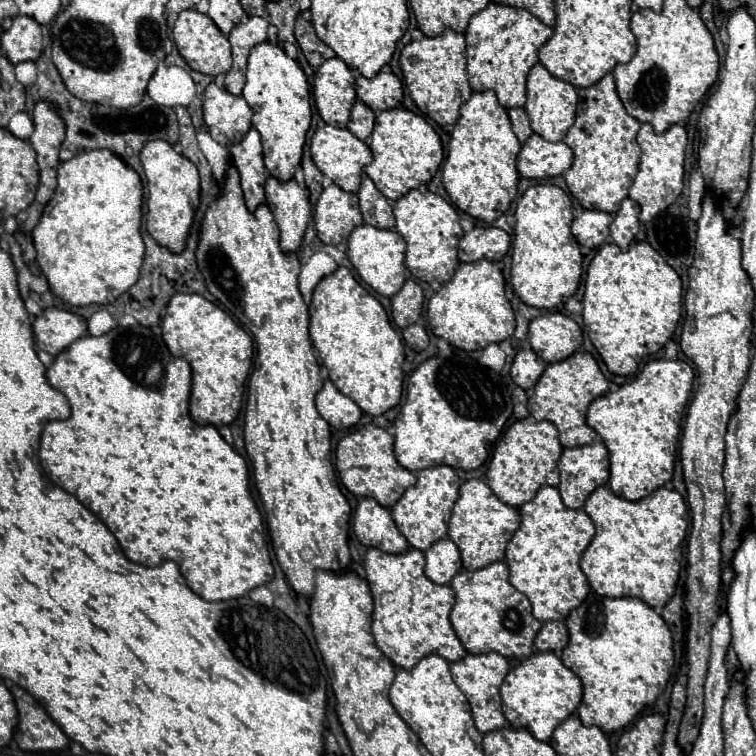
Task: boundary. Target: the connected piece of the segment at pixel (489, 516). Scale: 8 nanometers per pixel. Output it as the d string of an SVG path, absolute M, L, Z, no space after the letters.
M469 479L459 489L459 499L449 519L449 539L459 547L463 567L467 571L475 571L505 559L505 547L513 533L519 529L519 523L521 519L515 507L499 501L497 495L481 479Z

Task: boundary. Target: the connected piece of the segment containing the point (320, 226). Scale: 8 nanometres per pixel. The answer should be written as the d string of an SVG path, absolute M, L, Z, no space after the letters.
M337 185L323 189L315 205L315 227L325 245L345 243L349 233L361 223L363 217L355 193L347 193Z

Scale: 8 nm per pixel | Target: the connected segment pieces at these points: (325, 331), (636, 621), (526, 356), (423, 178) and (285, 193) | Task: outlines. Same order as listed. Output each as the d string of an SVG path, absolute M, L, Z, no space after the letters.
M339 267L317 283L309 315L309 337L335 387L371 415L381 415L395 407L403 391L403 341L391 327L383 305L347 267Z
M589 593L587 599L567 617L567 627L569 643L561 653L561 661L571 671L575 671L583 683L583 701L577 709L581 723L587 727L597 725L605 733L631 725L639 713L653 705L655 699L665 691L674 671L674 641L667 623L637 597L609 599L597 593Z
M521 349L513 359L511 379L521 389L533 389L541 377L541 373L545 371L545 367L547 367L547 363L539 355L535 355L535 351Z
M407 109L379 111L369 147L373 151L373 161L365 167L365 173L391 201L397 201L411 189L427 185L443 161L443 145L435 129L423 117Z
M269 177L265 183L265 195L281 231L283 251L297 251L312 216L309 189L299 187L295 179L279 181Z

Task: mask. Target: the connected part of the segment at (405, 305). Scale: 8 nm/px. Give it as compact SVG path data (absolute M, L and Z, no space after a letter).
M407 279L401 291L391 299L391 313L393 321L403 329L415 323L423 311L423 289L413 281Z

